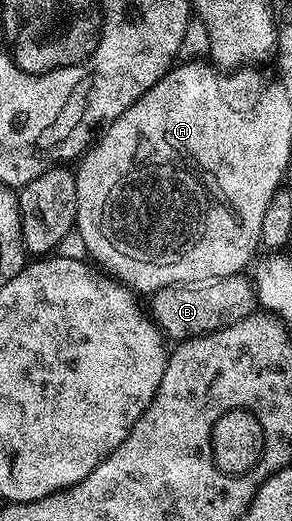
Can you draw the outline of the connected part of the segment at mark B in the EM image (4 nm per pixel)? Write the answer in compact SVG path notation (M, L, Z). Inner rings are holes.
M241 273L192 285L168 285L152 294L150 301L153 302L147 305L147 309L153 322L173 343L190 341L192 337L202 337L223 327L231 327L247 319L258 308L257 294L251 288L250 278Z

